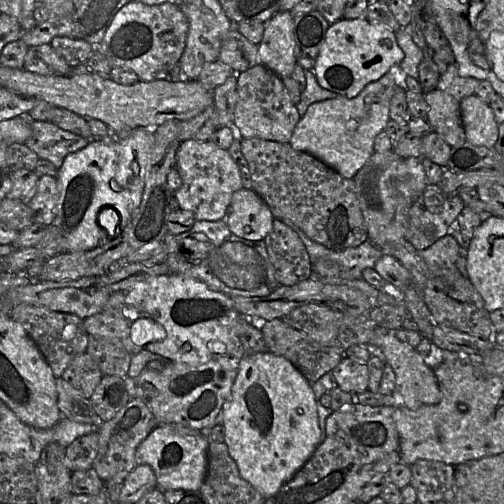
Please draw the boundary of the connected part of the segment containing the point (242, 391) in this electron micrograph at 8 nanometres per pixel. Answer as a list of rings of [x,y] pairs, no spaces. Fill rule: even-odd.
[[[270,351],[246,354],[240,360],[235,380],[223,403],[224,442],[240,476],[266,499],[299,471],[320,444],[321,430],[312,384],[283,356]]]

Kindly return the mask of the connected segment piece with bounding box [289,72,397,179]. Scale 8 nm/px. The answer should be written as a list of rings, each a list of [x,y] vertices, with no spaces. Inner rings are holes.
[[[388,72],[366,85],[355,98],[337,97],[312,103],[296,125],[289,144],[294,150],[317,157],[342,177],[353,179],[375,152],[375,138],[390,120],[390,102],[396,87],[394,75]]]

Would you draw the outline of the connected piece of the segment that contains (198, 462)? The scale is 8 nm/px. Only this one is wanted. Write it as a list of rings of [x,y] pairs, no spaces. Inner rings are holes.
[[[157,424],[138,446],[136,462],[152,468],[157,479],[156,489],[199,491],[207,472],[209,443],[198,430],[179,424]]]

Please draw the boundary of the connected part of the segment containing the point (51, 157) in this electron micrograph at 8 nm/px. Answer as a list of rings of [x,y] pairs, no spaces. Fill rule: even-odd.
[[[34,120],[31,128],[31,136],[25,145],[40,159],[50,161],[57,169],[61,167],[68,154],[83,149],[91,141],[48,121]]]

